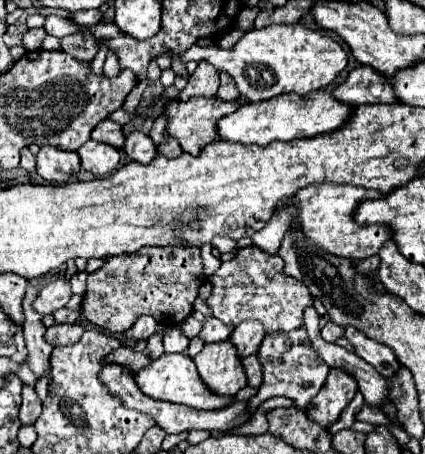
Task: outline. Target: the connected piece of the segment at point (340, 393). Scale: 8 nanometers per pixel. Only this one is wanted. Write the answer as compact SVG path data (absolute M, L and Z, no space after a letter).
M330 369L322 391L310 401L310 407L306 407L306 415L310 415L310 419L314 419L314 423L318 423L320 427L328 429L340 419L342 411L352 401L356 391L358 385L348 373Z

